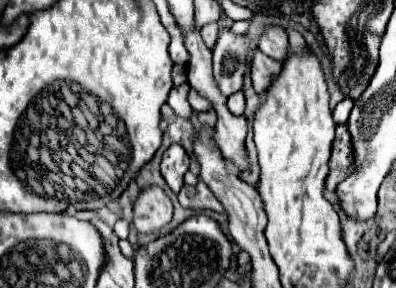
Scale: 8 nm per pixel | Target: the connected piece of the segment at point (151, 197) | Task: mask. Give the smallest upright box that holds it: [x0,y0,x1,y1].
[132,185,172,233]

